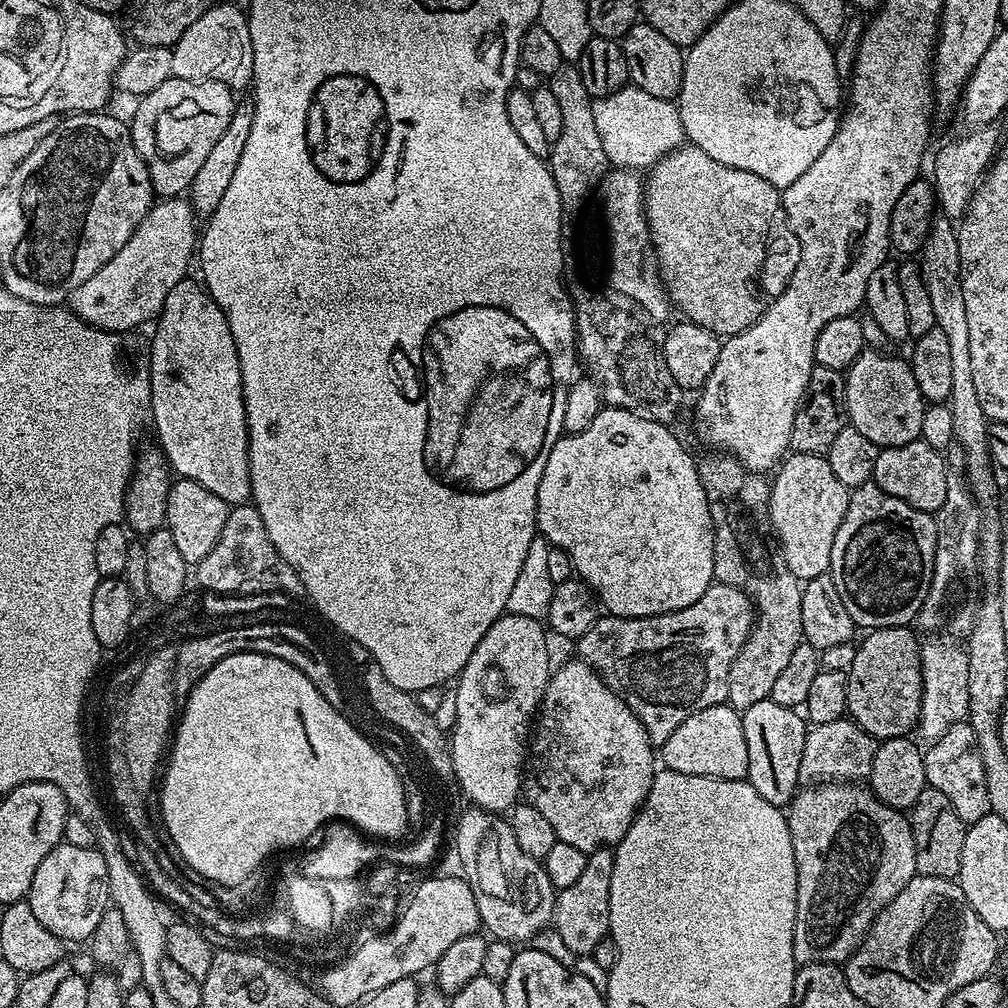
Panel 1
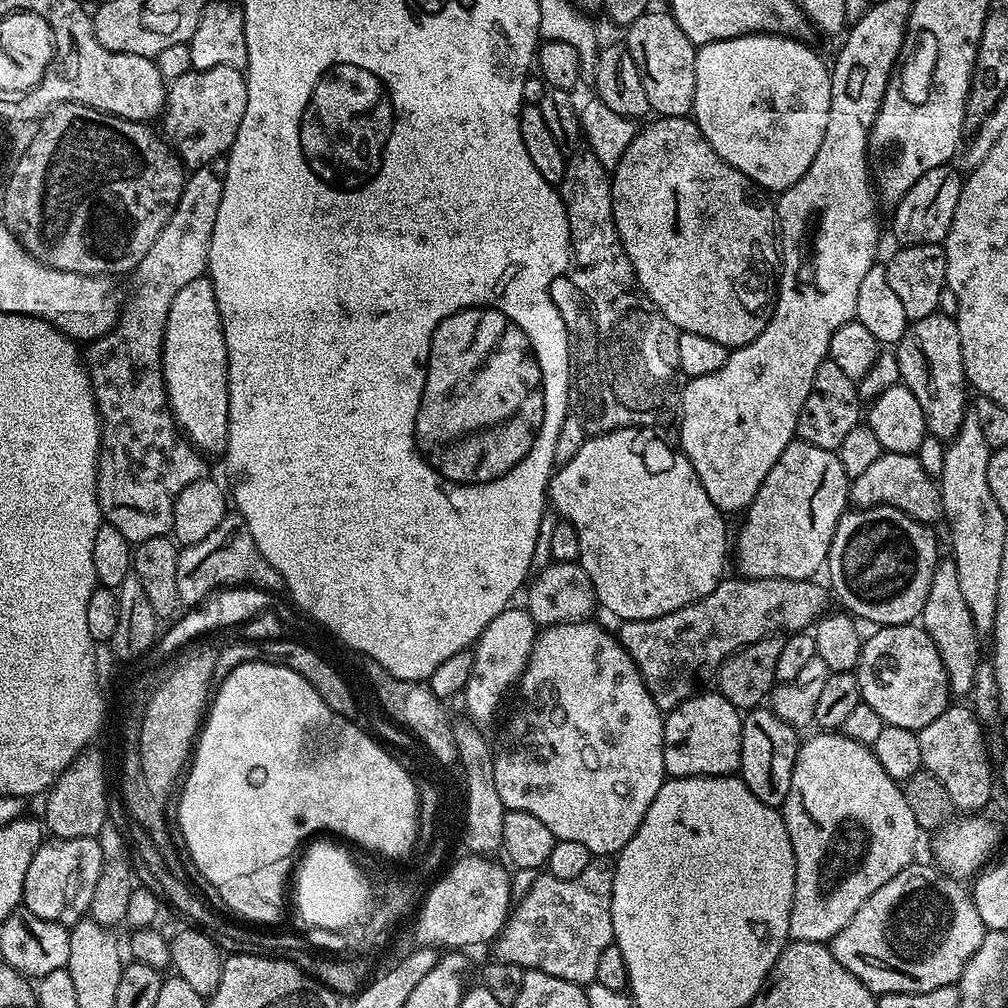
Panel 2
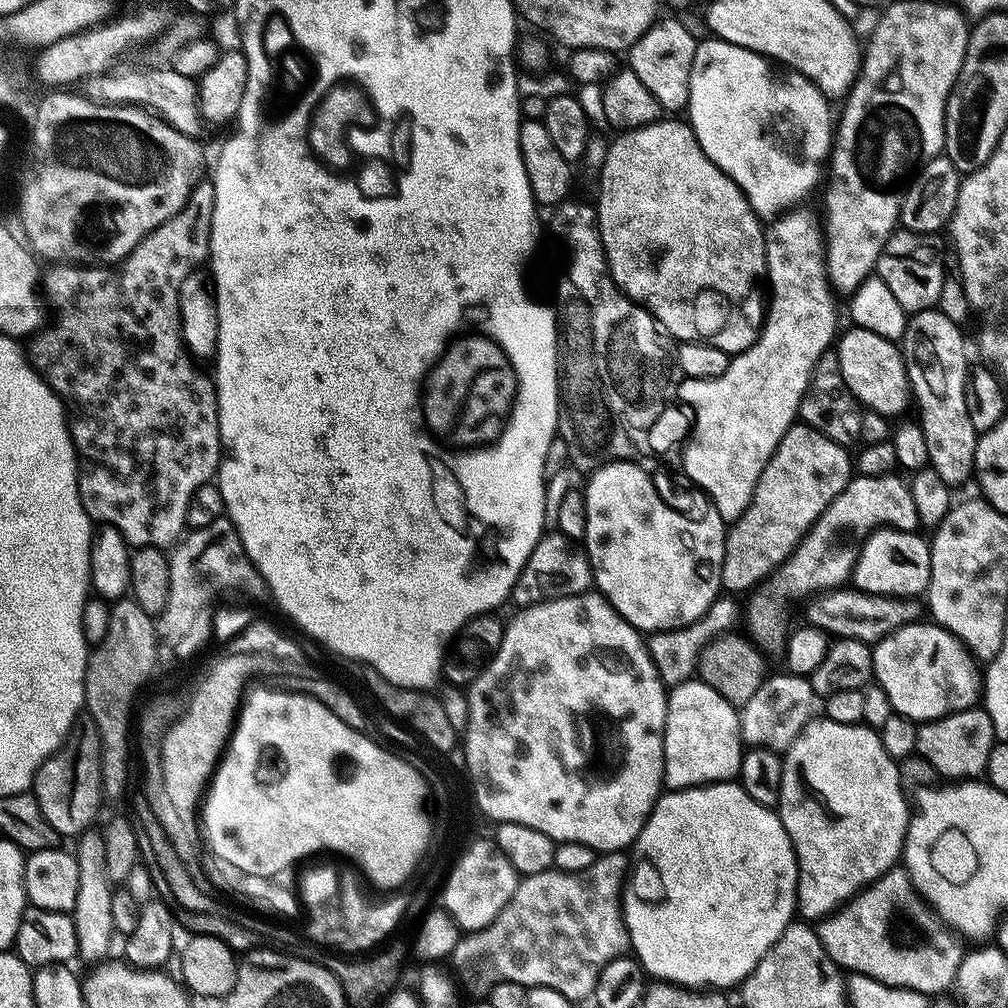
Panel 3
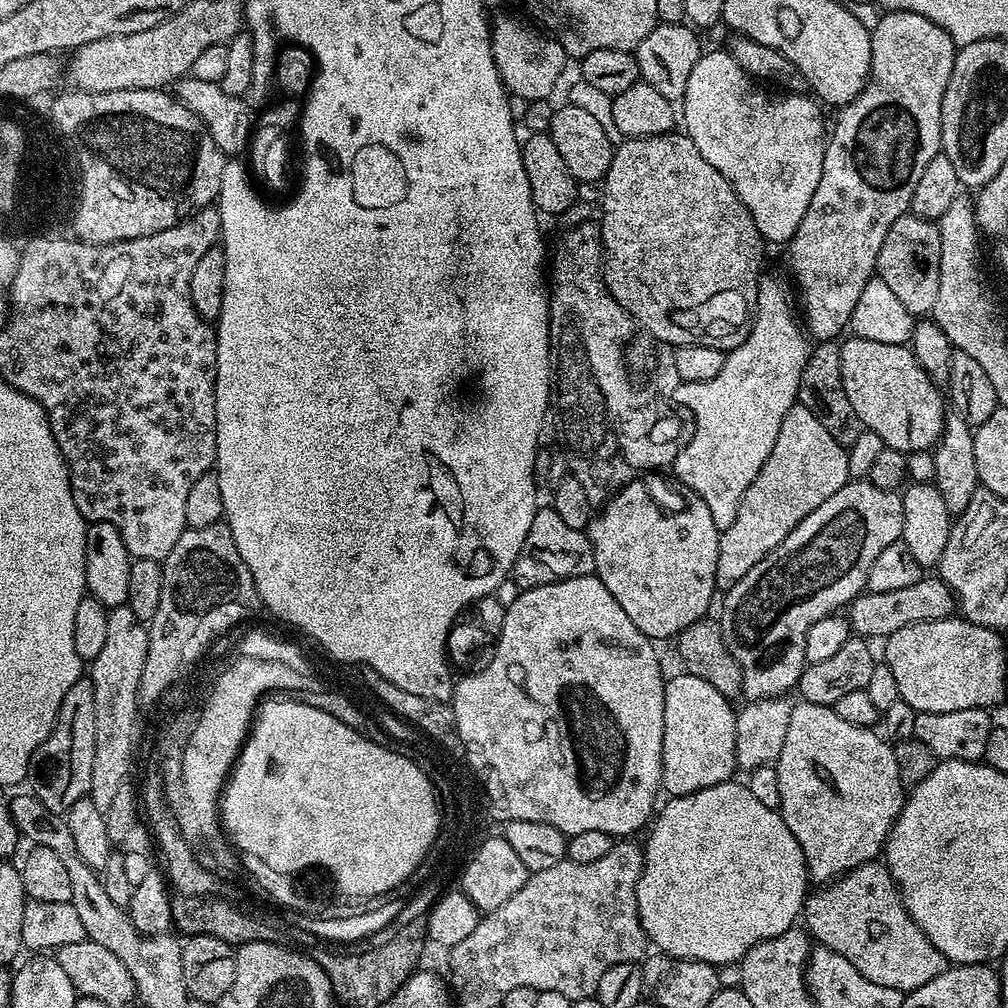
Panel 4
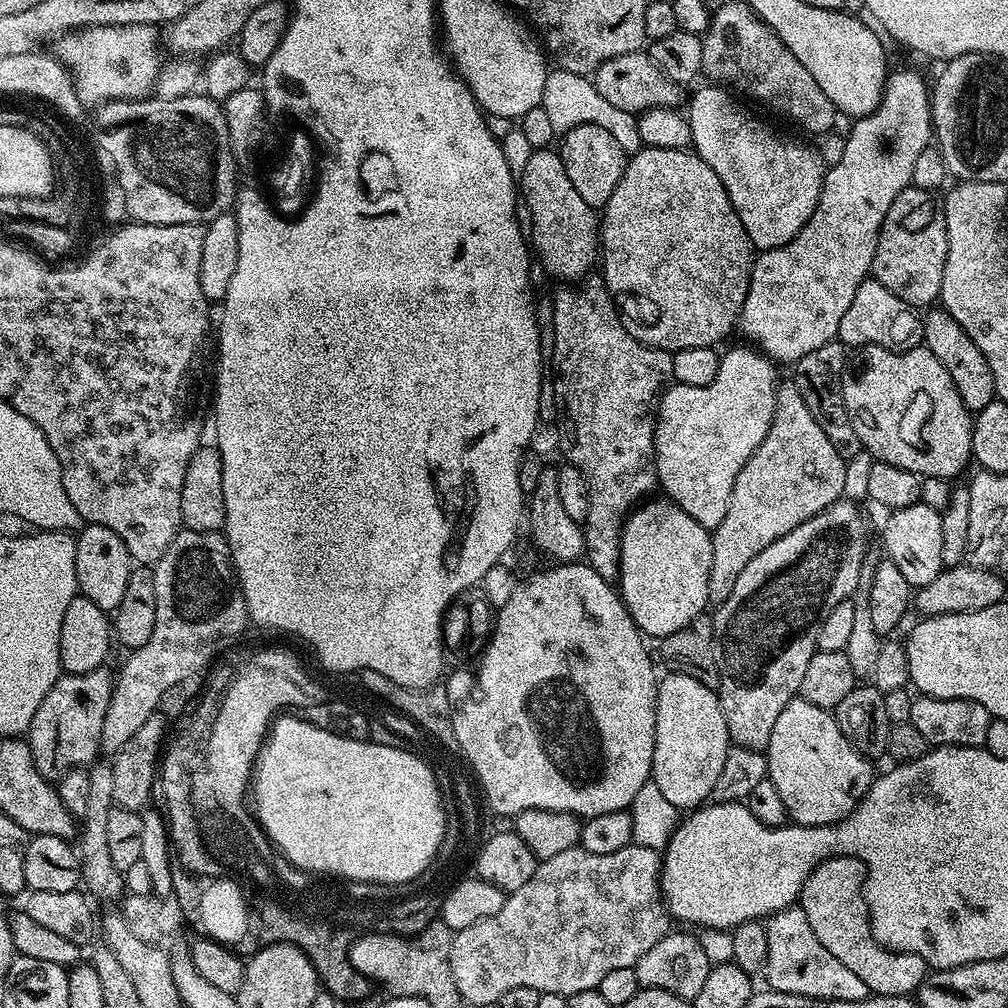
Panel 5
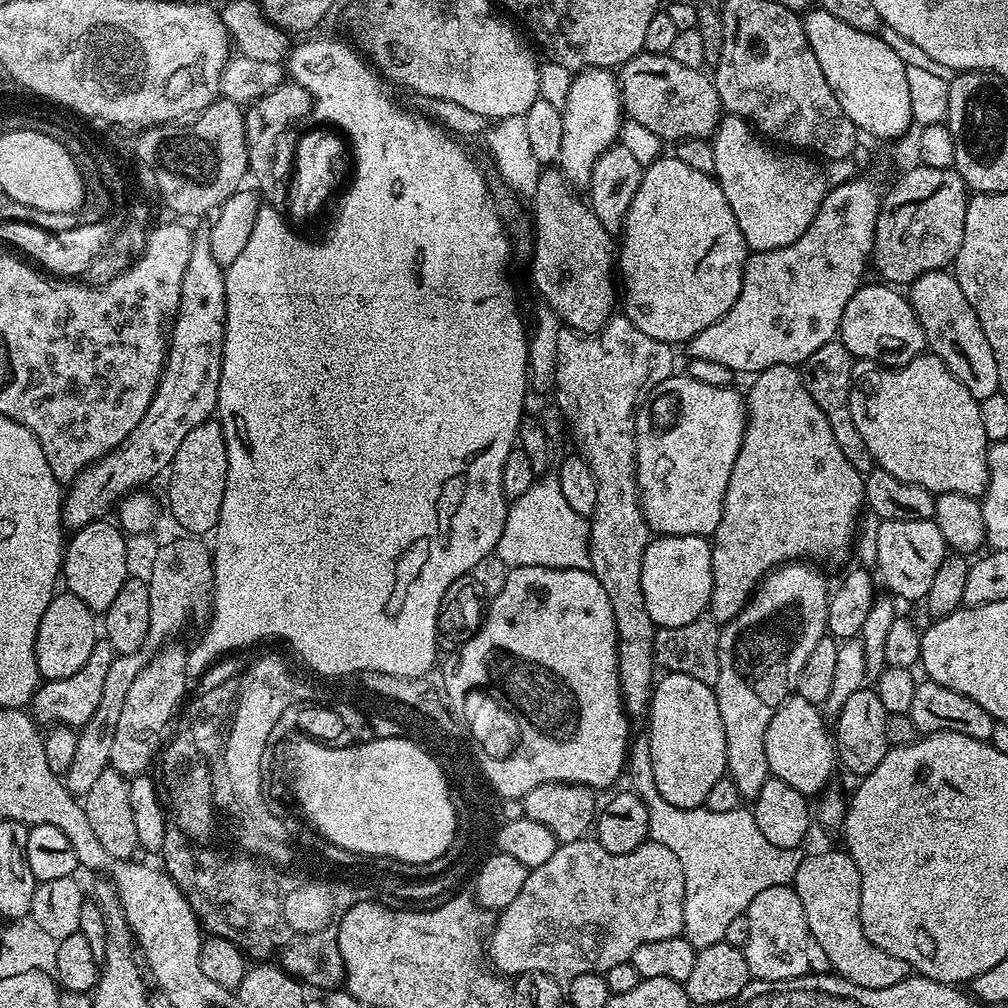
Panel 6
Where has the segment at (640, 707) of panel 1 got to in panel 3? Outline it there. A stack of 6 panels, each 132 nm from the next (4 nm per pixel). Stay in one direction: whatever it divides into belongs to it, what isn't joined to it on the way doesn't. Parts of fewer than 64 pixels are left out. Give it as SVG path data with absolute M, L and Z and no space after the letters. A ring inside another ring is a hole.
M841 586L819 591L808 601L810 602L804 608L803 617L807 623L827 632L829 637L860 640L869 646L875 645L876 641L902 626L917 623L922 616L922 604L919 599L875 596L869 592L861 592L855 586ZM721 594L717 596L715 602L694 622L690 622L681 628L671 628L665 632L654 632L647 637L648 653L658 670L660 680L666 686L685 684L688 680L697 675L700 655L710 641L733 631L736 623L742 620L742 604L732 594Z

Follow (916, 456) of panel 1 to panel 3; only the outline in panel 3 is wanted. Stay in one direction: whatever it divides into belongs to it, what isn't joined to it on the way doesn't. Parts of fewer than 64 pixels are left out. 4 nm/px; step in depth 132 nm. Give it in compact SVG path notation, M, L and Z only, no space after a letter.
M896 474L887 476L853 475L852 479L822 510L808 533L800 539L800 545L792 555L751 593L752 600L746 606L747 635L765 653L783 649L790 631L787 600L794 596L815 594L829 588L839 588L852 575L856 553L862 541L877 528L897 528L903 532L914 532L921 527L918 509L908 489L908 480L899 480Z

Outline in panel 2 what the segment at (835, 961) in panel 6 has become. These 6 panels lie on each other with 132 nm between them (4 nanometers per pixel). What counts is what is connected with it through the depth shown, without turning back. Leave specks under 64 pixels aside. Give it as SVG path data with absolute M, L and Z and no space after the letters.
M919 862L908 864L901 872L894 874L894 878L890 878L890 882L878 886L878 890L874 890L874 894L870 894L870 898L866 898L866 902L862 902L858 906L858 914L854 914L854 918L850 918L850 922L846 922L844 929L837 936L832 937L830 941L834 958L838 958L838 962L842 962L844 969L860 979L873 994L886 992L918 994L919 992L929 992L930 990L938 990L942 986L956 984L960 975L964 972L964 967L968 965L970 958L978 950L978 946L982 946L986 929L982 918L978 918L978 910L974 906L969 889L965 885L963 888L960 885L963 883L959 879L953 878L941 871L939 867L929 864L919 864Z

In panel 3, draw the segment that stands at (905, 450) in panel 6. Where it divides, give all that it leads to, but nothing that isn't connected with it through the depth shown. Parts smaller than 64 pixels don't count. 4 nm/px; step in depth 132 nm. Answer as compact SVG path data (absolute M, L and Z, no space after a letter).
M855 326L835 341L834 351L838 354L838 362L842 366L842 378L846 378L846 386L860 401L865 409L872 409L887 418L893 418L910 404L908 375L904 365L904 353L893 341L878 338L878 334L870 330L862 330Z

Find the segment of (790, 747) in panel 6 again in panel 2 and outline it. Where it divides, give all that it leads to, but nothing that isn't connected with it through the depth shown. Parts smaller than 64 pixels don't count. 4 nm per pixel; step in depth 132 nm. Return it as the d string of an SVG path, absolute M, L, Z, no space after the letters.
M820 730L796 749L790 794L782 805L784 825L796 859L796 881L788 934L792 940L823 944L837 936L858 914L858 906L894 874L913 863L916 835L922 830L916 824L910 806L906 806L903 787L882 770L871 747L848 737L840 730Z

